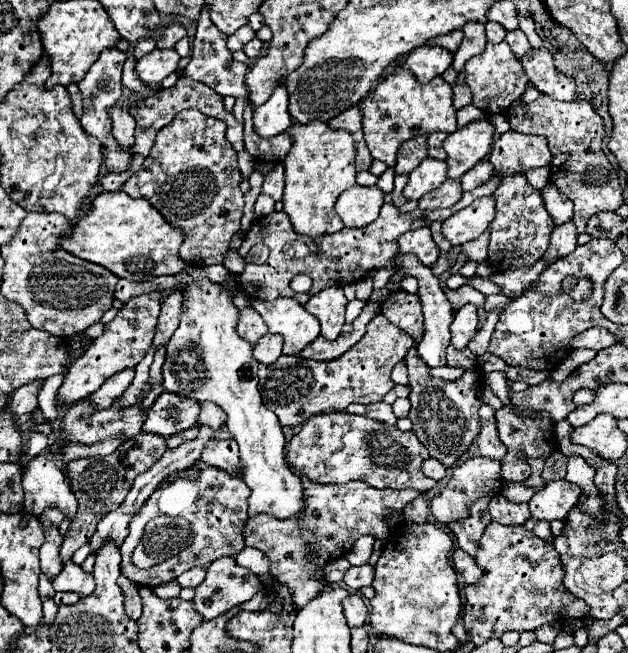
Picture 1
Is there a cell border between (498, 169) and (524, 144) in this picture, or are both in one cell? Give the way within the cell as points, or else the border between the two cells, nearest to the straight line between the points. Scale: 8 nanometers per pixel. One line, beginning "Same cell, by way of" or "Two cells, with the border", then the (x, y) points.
Same cell, by way of (514, 154)

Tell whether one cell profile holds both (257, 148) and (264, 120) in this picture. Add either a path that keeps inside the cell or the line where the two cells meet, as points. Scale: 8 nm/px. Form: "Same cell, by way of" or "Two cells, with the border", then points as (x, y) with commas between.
Two cells, with the border (254, 107), (252, 119), (255, 134), (260, 136), (260, 139), (271, 139), (288, 131)

